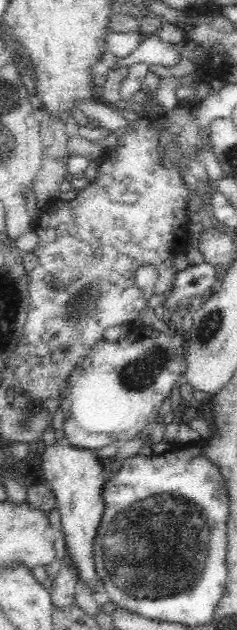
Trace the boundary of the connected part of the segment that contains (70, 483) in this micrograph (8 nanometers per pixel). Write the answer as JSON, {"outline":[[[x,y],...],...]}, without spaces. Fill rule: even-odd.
{"outline":[[[55,441],[55,443],[47,446],[45,448],[45,452],[43,453],[43,477],[45,477],[46,486],[53,491],[54,496],[56,497],[57,503],[58,503],[58,509],[60,510],[60,522],[61,522],[61,530],[64,534],[64,547],[65,547],[65,557],[69,556],[72,560],[72,567],[76,569],[76,575],[78,575],[79,580],[81,583],[86,584],[90,589],[91,592],[92,589],[96,586],[97,581],[99,581],[96,568],[94,564],[94,541],[98,532],[98,527],[103,515],[103,496],[101,496],[101,489],[103,487],[103,483],[105,483],[106,479],[106,462],[102,459],[98,459],[95,456],[95,453],[93,453],[93,450],[81,450],[77,448],[71,447],[71,444],[61,444],[59,441]]]}

